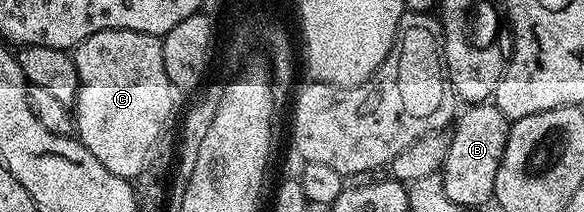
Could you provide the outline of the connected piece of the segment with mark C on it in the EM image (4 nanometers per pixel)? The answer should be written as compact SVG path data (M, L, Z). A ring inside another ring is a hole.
M109 29L81 41L74 48L73 58L79 78L79 92L73 104L73 127L77 138L101 165L105 165L105 169L109 169L109 173L134 180L146 163L148 150L167 131L171 106L175 103L171 96L172 85L165 73L162 38L129 29Z

